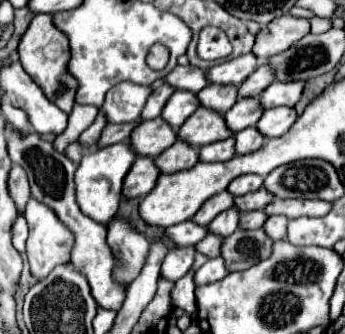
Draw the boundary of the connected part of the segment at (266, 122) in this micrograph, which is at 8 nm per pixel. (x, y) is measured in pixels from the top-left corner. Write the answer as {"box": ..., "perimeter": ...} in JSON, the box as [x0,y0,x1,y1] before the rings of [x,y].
{"box":[257,106,297,138],"perimeter":[[[279,106],[279,108],[269,108],[263,112],[261,120],[257,122],[257,128],[263,132],[267,138],[283,136],[297,120],[297,112],[291,106]]]}

